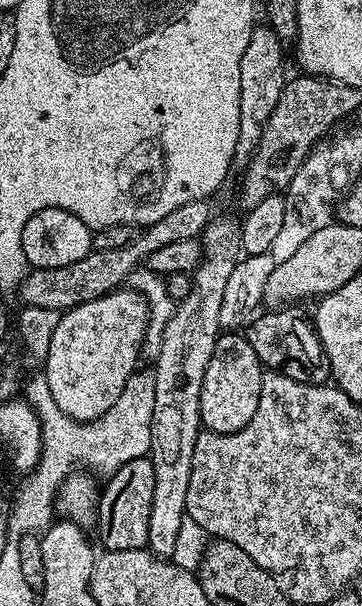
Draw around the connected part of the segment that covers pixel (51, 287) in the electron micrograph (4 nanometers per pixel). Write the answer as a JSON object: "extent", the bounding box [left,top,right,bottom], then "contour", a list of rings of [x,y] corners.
{"extent":[18,200,214,311],"contour":[[[207,200],[191,201],[182,207],[174,207],[170,215],[158,219],[158,223],[143,226],[126,247],[110,247],[109,249],[93,248],[78,263],[66,263],[66,267],[46,267],[32,269],[25,273],[20,282],[18,296],[27,307],[46,307],[67,311],[82,303],[90,303],[90,299],[98,299],[102,295],[113,292],[127,282],[135,269],[141,268],[154,251],[166,247],[166,243],[178,243],[182,239],[197,239],[214,216],[214,210],[208,206]]]}

